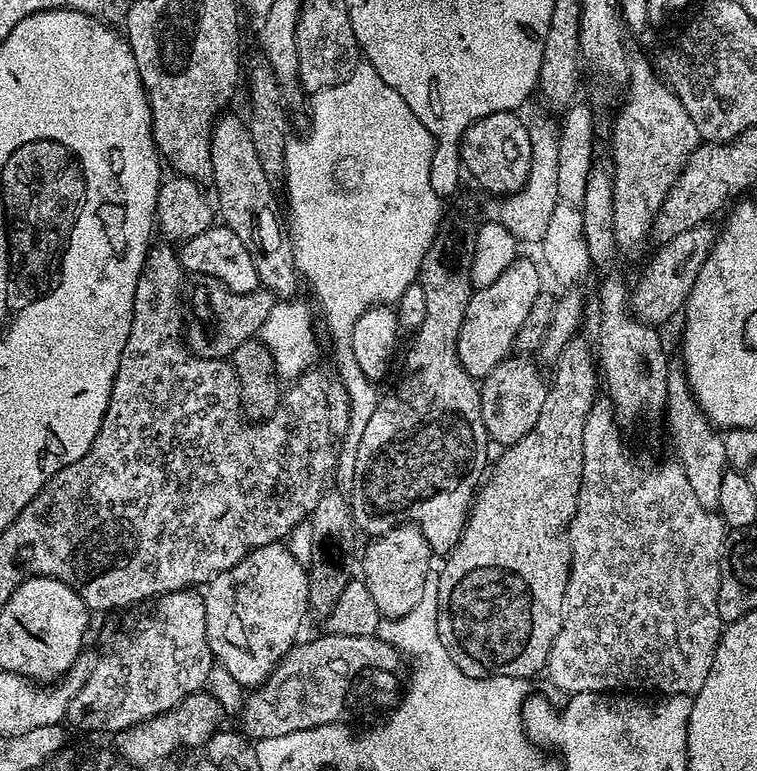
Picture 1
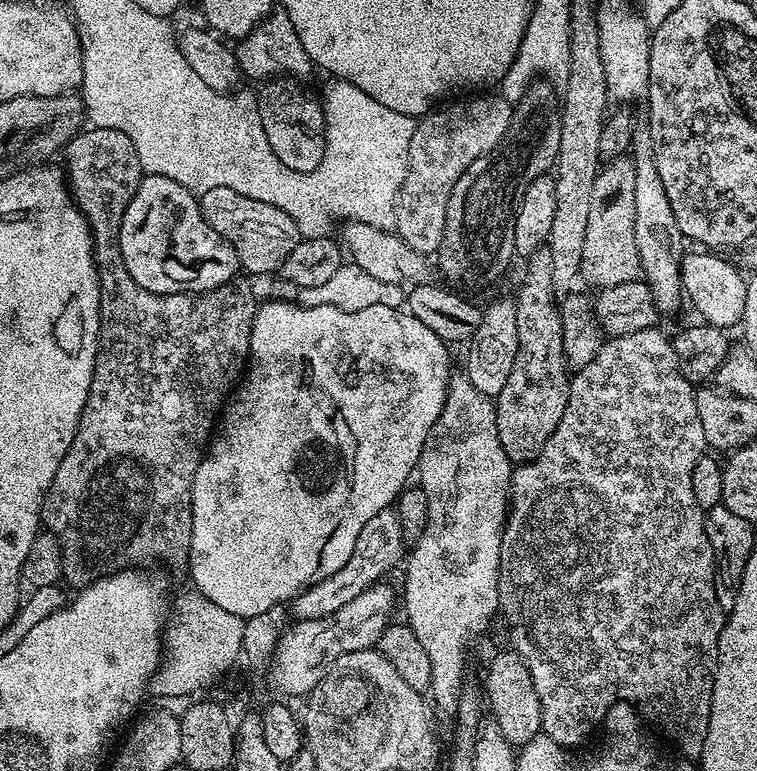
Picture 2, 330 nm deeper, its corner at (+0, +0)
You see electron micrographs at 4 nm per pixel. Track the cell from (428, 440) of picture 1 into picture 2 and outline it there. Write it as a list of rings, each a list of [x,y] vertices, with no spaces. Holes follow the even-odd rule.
[[[544,78],[533,82],[524,97],[515,101],[512,121],[498,146],[475,160],[462,178],[454,182],[450,202],[446,205],[446,228],[434,253],[436,264],[449,285],[476,288],[498,279],[514,260],[514,209],[522,184],[520,176],[545,175],[555,165],[560,145],[558,96],[552,93],[551,87],[553,85]]]

